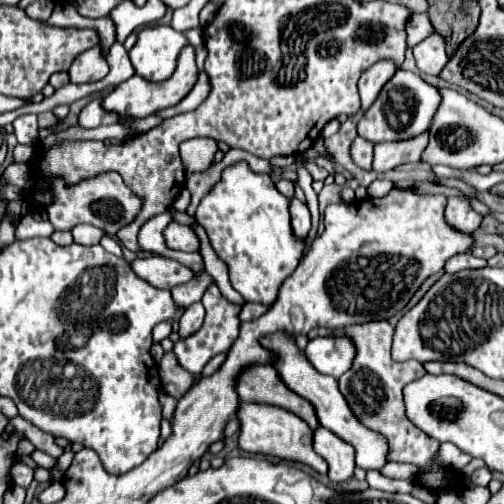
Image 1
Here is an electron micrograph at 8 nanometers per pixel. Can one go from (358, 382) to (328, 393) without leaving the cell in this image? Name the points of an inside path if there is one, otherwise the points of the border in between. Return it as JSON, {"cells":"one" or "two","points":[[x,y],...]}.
{"cells":"two","points":[[338,379],[340,392],[350,405],[352,412],[360,419],[360,422],[364,423],[364,426],[367,426],[370,430],[380,431],[380,433]]}

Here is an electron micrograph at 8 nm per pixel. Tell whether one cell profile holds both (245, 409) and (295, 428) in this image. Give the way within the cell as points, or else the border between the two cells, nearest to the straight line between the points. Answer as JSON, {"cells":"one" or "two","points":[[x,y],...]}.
{"cells":"one","points":[[295,426]]}

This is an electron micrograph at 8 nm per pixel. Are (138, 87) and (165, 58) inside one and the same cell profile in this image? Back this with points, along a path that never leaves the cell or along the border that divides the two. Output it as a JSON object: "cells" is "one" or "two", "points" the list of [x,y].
{"cells":"two","points":[[135,73],[152,82],[167,80],[176,69],[177,59],[181,50],[189,44]]}

